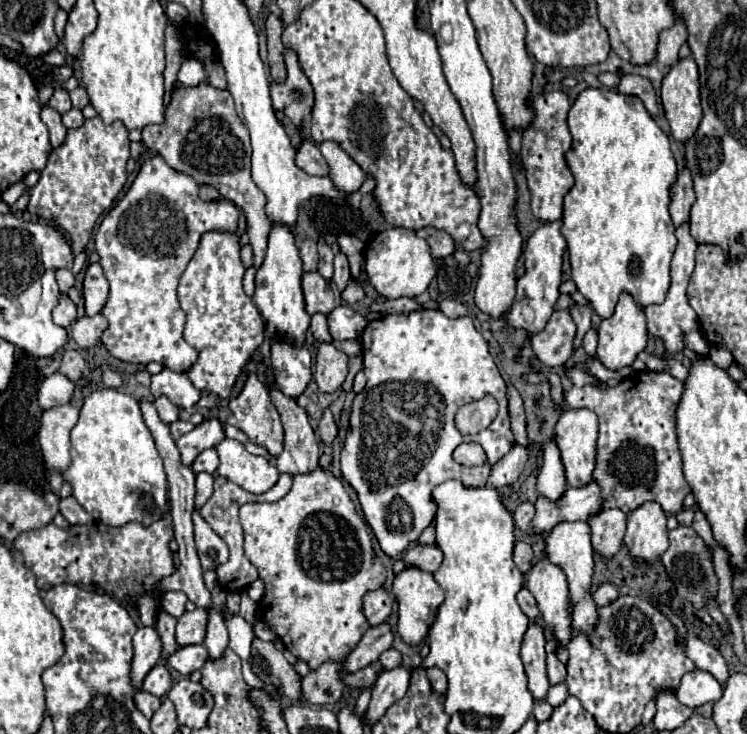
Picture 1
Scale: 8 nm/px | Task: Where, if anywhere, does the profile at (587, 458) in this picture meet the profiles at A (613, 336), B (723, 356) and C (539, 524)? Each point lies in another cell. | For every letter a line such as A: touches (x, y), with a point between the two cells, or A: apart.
A: apart
B: apart
C: touches (579, 486)

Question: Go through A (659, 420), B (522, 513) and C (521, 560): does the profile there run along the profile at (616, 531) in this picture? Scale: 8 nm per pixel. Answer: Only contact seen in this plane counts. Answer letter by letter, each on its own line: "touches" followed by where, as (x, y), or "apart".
A: touches (615, 507)
B: apart
C: apart

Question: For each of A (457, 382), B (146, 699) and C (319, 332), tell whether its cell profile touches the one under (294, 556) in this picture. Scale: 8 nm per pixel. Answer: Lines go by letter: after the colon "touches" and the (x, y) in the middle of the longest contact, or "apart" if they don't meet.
A: touches (368, 526)
B: apart
C: apart

